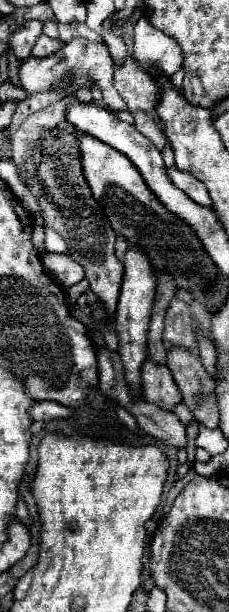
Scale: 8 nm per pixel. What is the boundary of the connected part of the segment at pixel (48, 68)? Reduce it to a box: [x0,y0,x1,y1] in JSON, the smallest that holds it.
[18,39,130,113]

